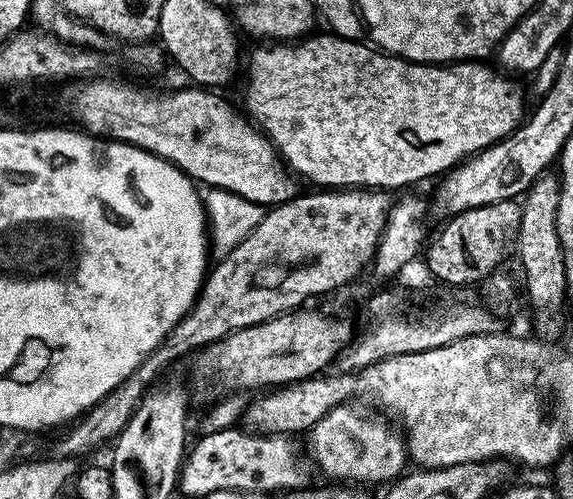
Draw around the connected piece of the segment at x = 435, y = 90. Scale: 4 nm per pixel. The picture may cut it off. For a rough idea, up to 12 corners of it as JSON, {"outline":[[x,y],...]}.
{"outline":[[261,43],[245,106],[310,186],[394,191],[509,136],[489,63]]}

